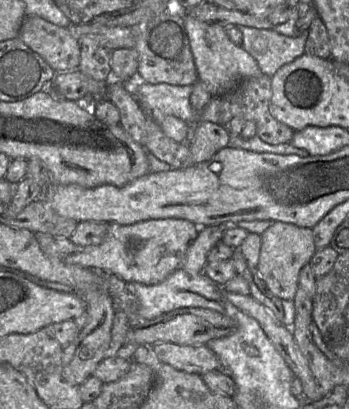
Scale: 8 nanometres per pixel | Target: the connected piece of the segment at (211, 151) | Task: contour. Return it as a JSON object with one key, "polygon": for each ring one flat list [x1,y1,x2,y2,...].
{"polygon":[[201,121,194,127,193,130,191,127,191,135,188,146,192,154,194,164,210,160,218,151,228,145,229,140,230,134,227,129,220,124,210,121]]}

